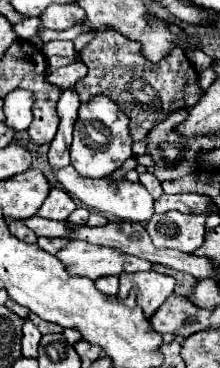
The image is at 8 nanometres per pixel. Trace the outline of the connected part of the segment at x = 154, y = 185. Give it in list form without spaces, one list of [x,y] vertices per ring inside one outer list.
[[[148,171],[140,175],[140,183],[148,189],[148,193],[150,193],[154,199],[158,199],[158,197],[164,193],[164,191],[162,191],[162,183],[160,183],[152,173],[148,173]]]

